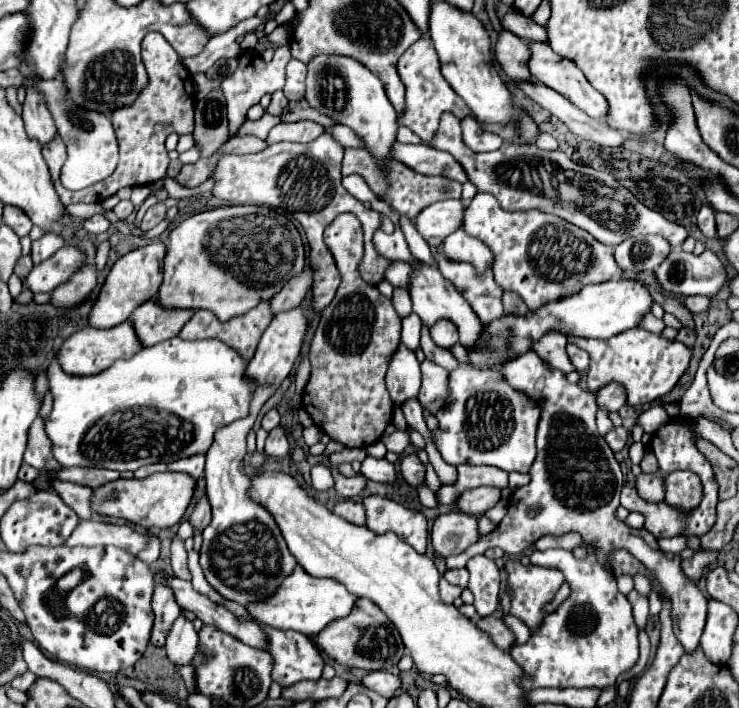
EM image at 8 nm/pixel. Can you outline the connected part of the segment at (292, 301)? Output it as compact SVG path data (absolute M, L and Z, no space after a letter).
M305 268L301 272L301 276L293 278L289 284L285 284L281 288L281 292L277 292L271 300L271 312L279 314L279 312L287 312L291 308L297 308L301 304L301 300L305 298L305 294L309 292L309 282L313 282L313 278L309 278L309 268Z

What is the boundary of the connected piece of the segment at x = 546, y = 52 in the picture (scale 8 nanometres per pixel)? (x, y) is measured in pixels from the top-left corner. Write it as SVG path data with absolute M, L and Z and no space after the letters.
M531 42L529 44L531 48L531 60L529 60L529 70L531 70L531 76L545 84L547 88L553 88L555 92L559 92L561 96L565 96L573 106L577 106L579 110L583 110L587 116L591 118L597 118L597 120L603 120L607 116L607 110L609 110L609 104L605 100L605 96L601 92L597 92L589 80L583 76L583 72L577 68L577 64L569 58L563 58L559 54L555 54L551 50L549 44L541 44L541 42Z

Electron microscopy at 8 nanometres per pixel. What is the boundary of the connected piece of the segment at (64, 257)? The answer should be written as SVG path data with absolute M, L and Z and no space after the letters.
M67 244L45 262L35 264L25 276L23 286L31 292L53 292L57 284L65 282L65 278L73 274L73 270L81 268L81 260L83 254L77 250L77 246Z

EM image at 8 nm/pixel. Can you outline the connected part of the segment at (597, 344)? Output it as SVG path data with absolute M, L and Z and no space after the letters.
M631 328L609 340L587 340L587 338L569 338L569 342L581 346L591 356L587 386L591 392L597 392L609 382L621 382L627 388L627 404L639 406L649 404L665 394L641 394L641 390L673 390L675 384L689 366L693 350L679 340L667 340L655 334L649 334L641 328Z

